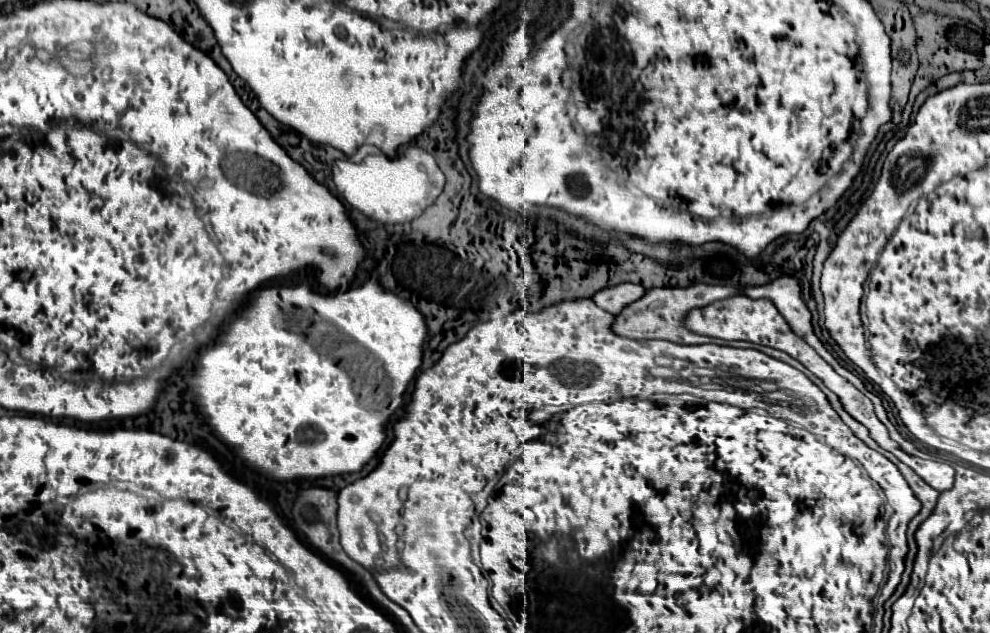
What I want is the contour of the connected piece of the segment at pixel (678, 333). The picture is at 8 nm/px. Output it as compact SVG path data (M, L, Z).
M691 285L691 287L655 287L647 289L645 295L639 301L633 301L627 305L619 315L615 315L613 321L613 333L623 335L627 339L665 339L671 343L681 343L681 345L699 345L699 343L713 343L715 339L705 337L705 335L695 335L687 329L683 329L681 319L685 313L693 307L703 307L719 299L727 299L733 295L739 295L743 287L729 287L729 285Z

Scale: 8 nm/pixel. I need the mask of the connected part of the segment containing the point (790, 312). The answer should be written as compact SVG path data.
M781 275L767 285L747 287L743 293L753 299L761 299L761 297L771 299L775 303L775 307L779 309L779 313L789 323L789 327L795 331L795 335L805 339L829 365L835 365L837 359L823 347L823 343L817 339L817 335L813 331L811 311L807 309L807 305L801 299L801 287L799 287L797 279Z

